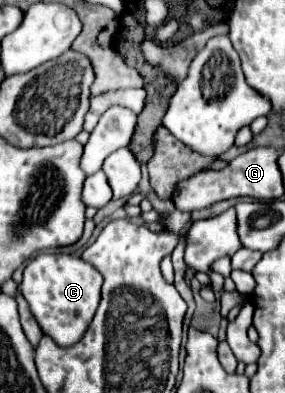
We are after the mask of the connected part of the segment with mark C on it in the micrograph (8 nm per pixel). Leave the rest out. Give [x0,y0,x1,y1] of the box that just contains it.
[20,253,102,347]

